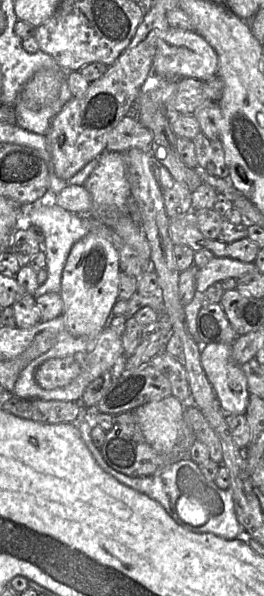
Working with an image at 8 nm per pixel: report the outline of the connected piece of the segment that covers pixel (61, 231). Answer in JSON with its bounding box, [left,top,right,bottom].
[25,189,91,297]

